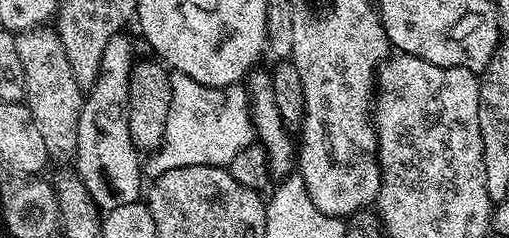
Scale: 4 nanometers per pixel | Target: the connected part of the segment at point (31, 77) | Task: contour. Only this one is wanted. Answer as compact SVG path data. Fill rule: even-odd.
M51 27L22 30L17 36L17 52L25 71L23 101L37 119L48 154L70 158L77 147L77 123L85 90L77 83L73 67L69 67L69 55L65 55L65 47L61 47L61 39Z

